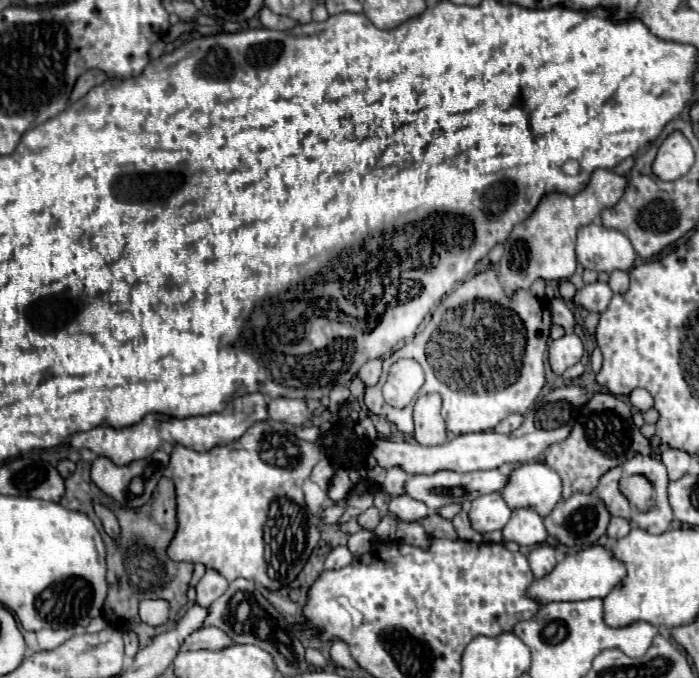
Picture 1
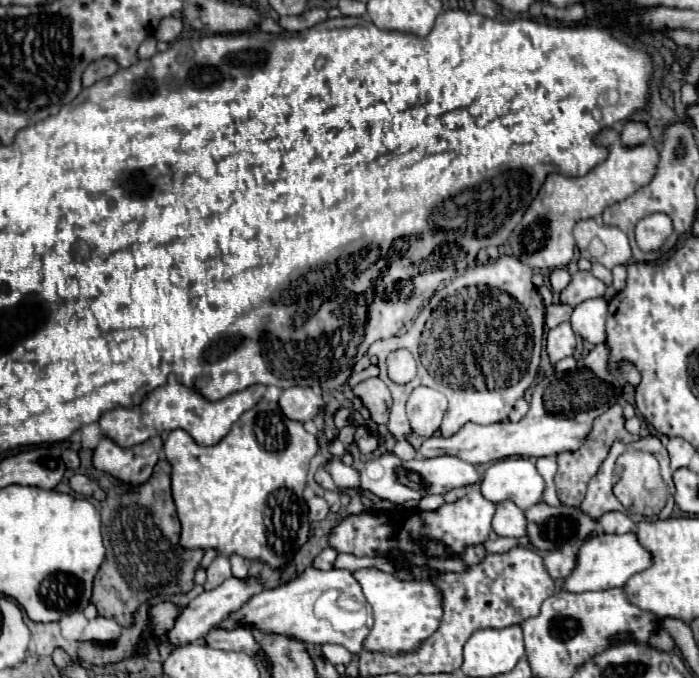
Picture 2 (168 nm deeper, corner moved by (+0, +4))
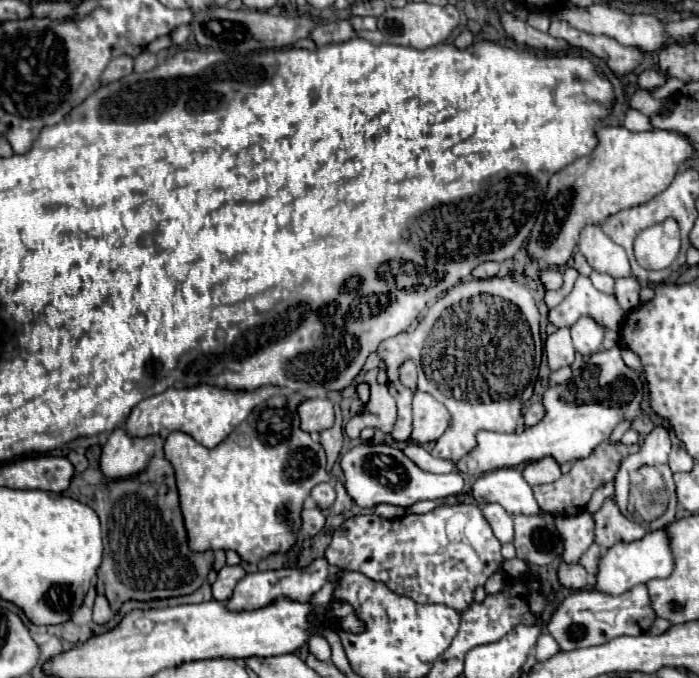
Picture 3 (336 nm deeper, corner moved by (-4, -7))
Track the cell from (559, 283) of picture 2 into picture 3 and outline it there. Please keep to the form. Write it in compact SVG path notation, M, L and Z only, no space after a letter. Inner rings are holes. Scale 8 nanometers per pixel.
M544 268L540 272L540 282L546 290L558 290L562 286L562 272L558 268Z

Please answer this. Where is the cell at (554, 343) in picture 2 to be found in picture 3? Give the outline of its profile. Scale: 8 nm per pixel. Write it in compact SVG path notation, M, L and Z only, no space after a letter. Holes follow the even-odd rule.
M560 328L546 338L546 356L550 370L558 370L562 366L570 366L574 362L574 346L568 328Z

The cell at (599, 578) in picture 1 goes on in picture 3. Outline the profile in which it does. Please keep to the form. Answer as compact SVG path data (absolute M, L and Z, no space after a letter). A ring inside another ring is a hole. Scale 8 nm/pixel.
M658 528L648 532L642 540L634 542L618 542L612 546L598 564L596 574L596 590L612 592L614 596L634 588L636 584L646 584L652 578L668 578L674 570L674 554L670 548L670 534L666 528Z

